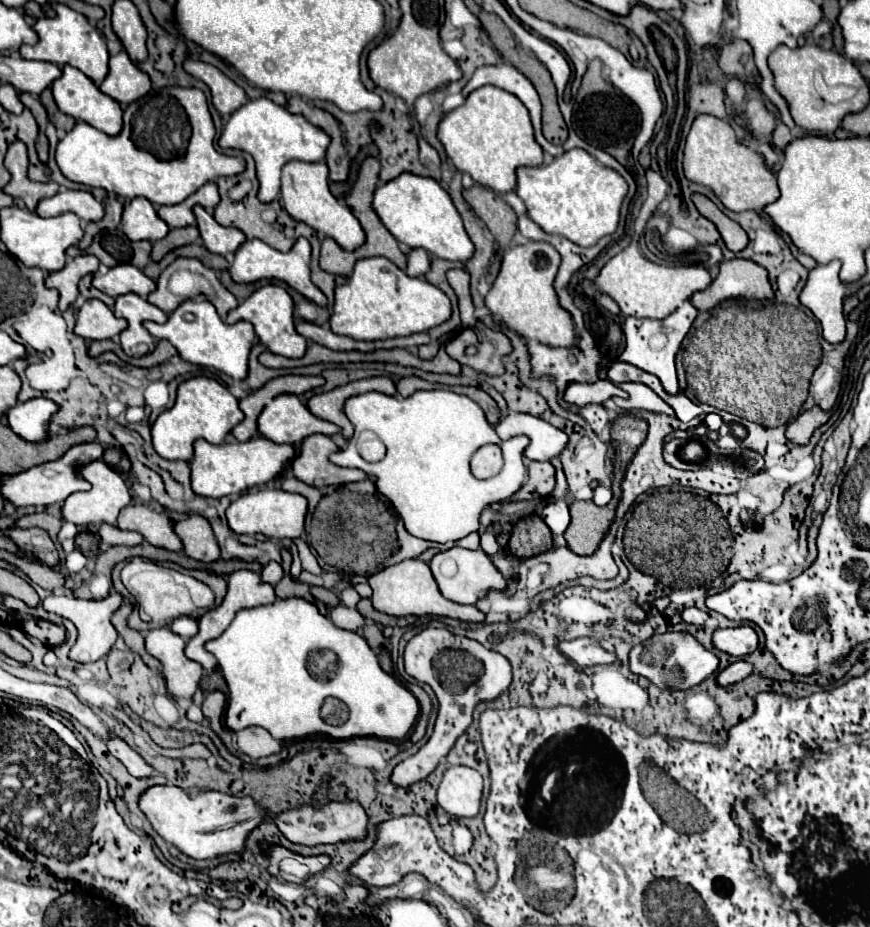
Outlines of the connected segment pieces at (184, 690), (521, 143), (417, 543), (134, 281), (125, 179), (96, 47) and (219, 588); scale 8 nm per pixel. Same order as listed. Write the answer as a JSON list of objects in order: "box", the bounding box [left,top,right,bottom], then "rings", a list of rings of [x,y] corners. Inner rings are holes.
[{"box":[145,628,203,698],"rings":[[[157,628],[145,636],[145,648],[161,662],[169,694],[191,698],[199,686],[203,668],[185,656],[185,640],[169,628]]]},{"box":[439,86,543,194],"rings":[[[483,86],[473,90],[459,108],[445,114],[439,124],[439,140],[457,170],[467,172],[475,182],[483,184],[485,188],[491,188],[497,194],[511,192],[515,188],[515,170],[519,166],[539,166],[543,162],[543,150],[535,142],[527,108],[517,96],[503,92],[495,86]]]},{"box":[385,522,437,566],"rings":[[[401,522],[397,524],[397,542],[399,542],[399,550],[393,552],[393,554],[387,558],[385,566],[397,564],[397,562],[401,562],[401,560],[405,560],[405,558],[417,558],[417,556],[419,556],[421,552],[425,552],[427,548],[437,548],[437,544],[431,544],[431,542],[425,542],[425,540],[419,540],[419,538],[407,534]]]},{"box":[93,264,155,298],"rings":[[[117,264],[115,268],[109,268],[107,274],[93,276],[93,286],[113,298],[129,292],[147,298],[155,290],[155,282],[133,264]]]},{"box":[55,86,245,206],"rings":[[[181,86],[169,88],[169,94],[185,110],[191,126],[191,138],[183,154],[173,156],[171,160],[159,160],[155,154],[141,150],[125,128],[117,136],[107,136],[101,130],[89,126],[87,122],[77,122],[73,130],[67,132],[67,136],[57,146],[55,160],[63,176],[79,184],[103,188],[115,196],[127,198],[143,196],[153,204],[161,206],[183,202],[187,196],[191,196],[197,188],[211,182],[213,178],[241,174],[245,170],[245,160],[219,154],[213,148],[215,126],[207,108],[205,94],[197,88],[181,88]]]},{"box":[21,3,109,86],"rings":[[[53,3],[52,7],[56,12],[55,18],[39,18],[33,26],[33,30],[39,36],[39,42],[35,46],[21,46],[21,56],[25,60],[43,60],[43,62],[51,62],[57,66],[65,66],[71,64],[77,70],[81,70],[85,76],[89,76],[97,86],[103,82],[103,78],[107,76],[109,68],[109,52],[107,52],[107,44],[101,38],[101,34],[89,24],[89,20],[83,14],[72,10],[68,6],[61,3]]]},{"box":[163,564,227,606],"rings":[[[163,564],[165,568],[173,568],[173,570],[177,570],[177,572],[181,572],[181,574],[187,574],[187,576],[193,576],[195,580],[201,580],[203,584],[207,584],[211,590],[213,590],[213,594],[215,594],[215,606],[223,600],[223,596],[225,596],[225,592],[227,592],[227,582],[225,582],[225,578],[223,576],[217,576],[217,574],[209,574],[209,572],[205,572],[205,570],[185,570],[185,568],[181,568],[181,566],[177,566],[177,564]]]}]

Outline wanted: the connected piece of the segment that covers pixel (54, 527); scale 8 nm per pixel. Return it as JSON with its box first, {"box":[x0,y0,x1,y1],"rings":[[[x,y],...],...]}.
{"box":[15,512,61,540],"rings":[[[35,512],[35,514],[29,514],[29,516],[19,518],[15,522],[15,526],[17,528],[35,528],[35,526],[39,526],[39,528],[43,528],[51,536],[51,540],[55,540],[57,538],[57,532],[61,528],[61,518],[53,518],[47,512]]]}

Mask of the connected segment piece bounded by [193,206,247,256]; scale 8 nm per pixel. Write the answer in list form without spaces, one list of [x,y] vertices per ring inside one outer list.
[[[195,206],[193,212],[197,218],[197,228],[201,232],[203,244],[209,252],[229,256],[229,254],[235,254],[239,250],[239,246],[247,240],[245,234],[239,232],[237,228],[221,226],[203,206]]]

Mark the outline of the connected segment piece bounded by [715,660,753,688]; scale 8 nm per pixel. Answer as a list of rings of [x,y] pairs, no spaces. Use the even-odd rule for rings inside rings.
[[[737,660],[737,662],[729,664],[725,670],[717,672],[715,682],[717,682],[717,686],[721,686],[721,688],[723,688],[723,686],[731,686],[731,684],[737,684],[737,682],[741,682],[743,678],[747,678],[751,672],[753,672],[751,664],[747,664],[745,660]]]

